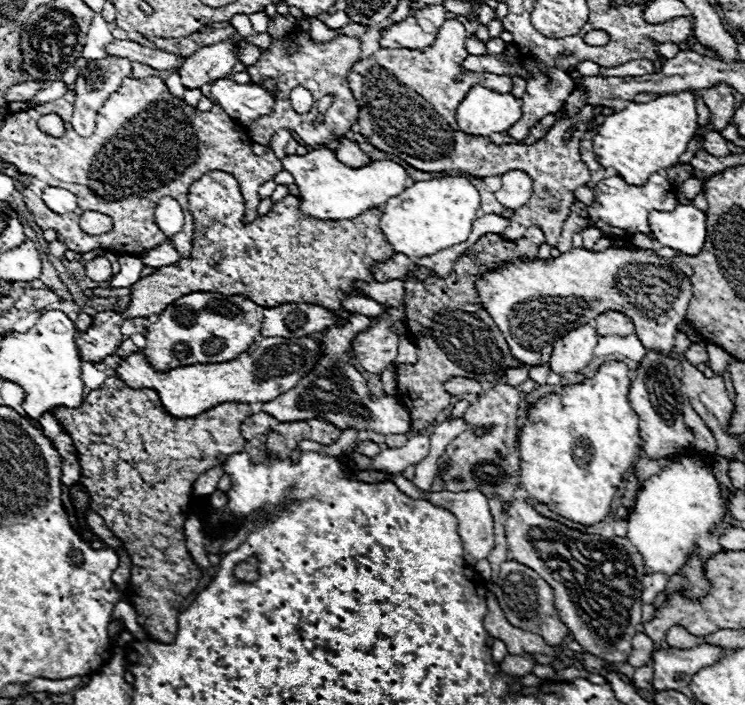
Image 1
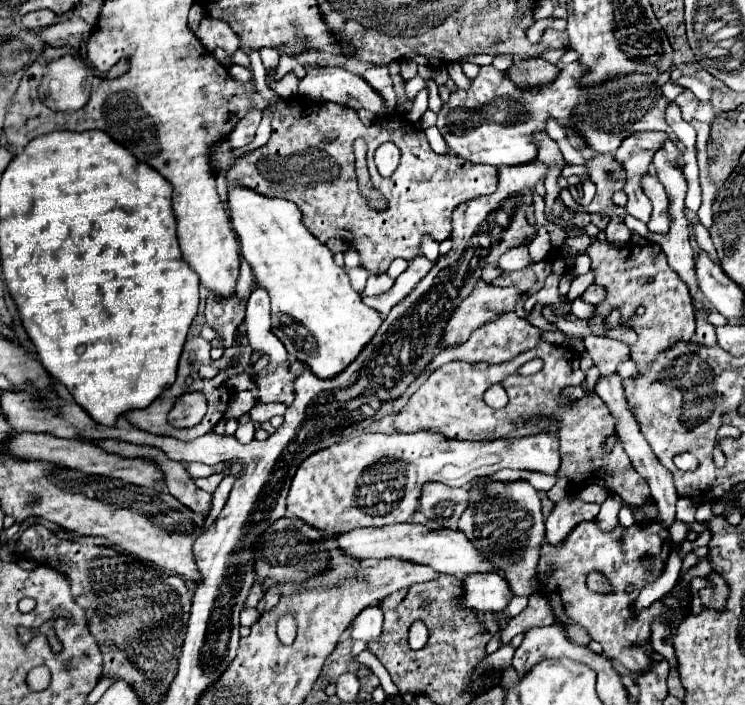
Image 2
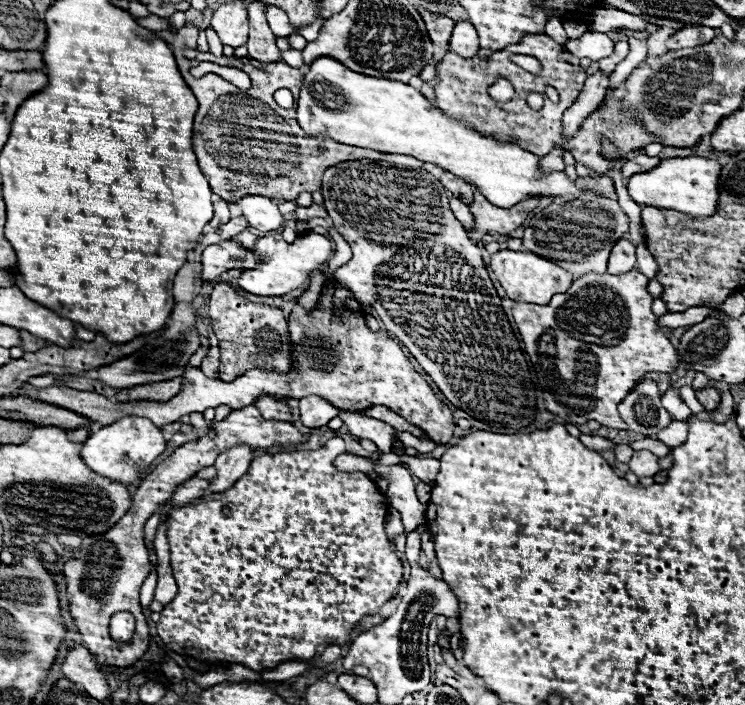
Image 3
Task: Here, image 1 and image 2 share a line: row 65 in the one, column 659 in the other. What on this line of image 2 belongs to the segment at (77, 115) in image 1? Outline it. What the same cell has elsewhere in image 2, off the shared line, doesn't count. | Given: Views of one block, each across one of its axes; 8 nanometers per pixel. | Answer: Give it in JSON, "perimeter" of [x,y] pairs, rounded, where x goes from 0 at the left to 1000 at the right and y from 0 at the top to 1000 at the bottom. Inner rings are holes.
{"perimeter":[[[762,91],[746,111],[746,116],[714,128],[693,128],[693,122],[677,111],[674,102],[668,102],[663,94],[647,94],[642,111],[634,113],[631,128],[612,128],[604,133],[604,142],[591,153],[588,159],[588,184],[596,193],[601,210],[607,218],[634,230],[634,233],[658,233],[658,235],[679,235],[679,233],[703,233],[719,224],[719,204],[714,199],[717,184],[730,184],[730,173],[736,165],[744,165],[754,179],[770,179],[781,187],[789,207],[795,207],[800,216],[824,216],[832,201],[846,193],[848,187],[859,184],[889,184],[899,187],[894,170],[891,170],[891,153],[894,139],[883,122],[878,122],[878,108],[870,105],[843,105],[824,111],[813,116],[805,125],[795,128],[779,128],[776,111],[781,108],[776,91]]]}

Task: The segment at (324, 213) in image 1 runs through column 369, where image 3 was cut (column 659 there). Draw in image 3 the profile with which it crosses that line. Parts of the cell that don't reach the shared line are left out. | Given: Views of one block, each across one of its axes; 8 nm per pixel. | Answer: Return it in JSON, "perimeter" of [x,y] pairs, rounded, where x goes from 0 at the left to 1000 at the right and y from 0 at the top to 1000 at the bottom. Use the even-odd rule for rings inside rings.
{"perimeter":[[[921,221],[921,224],[894,224],[881,238],[870,244],[859,244],[846,250],[843,275],[851,287],[891,298],[910,298],[929,309],[948,309],[961,301],[961,278],[964,278],[964,250],[966,233],[961,227],[950,227],[942,221]]]}

